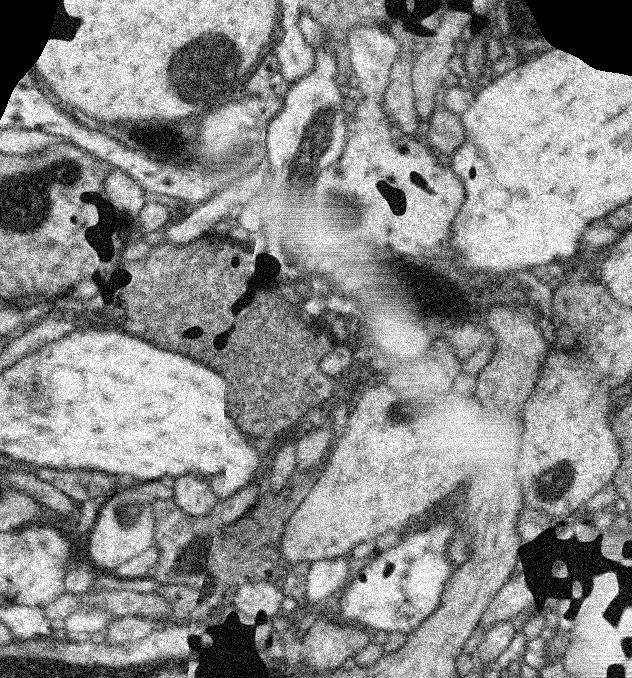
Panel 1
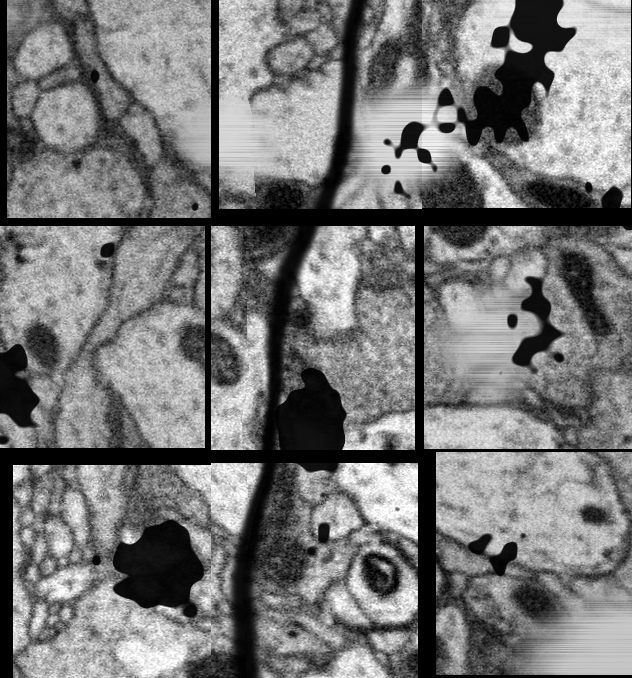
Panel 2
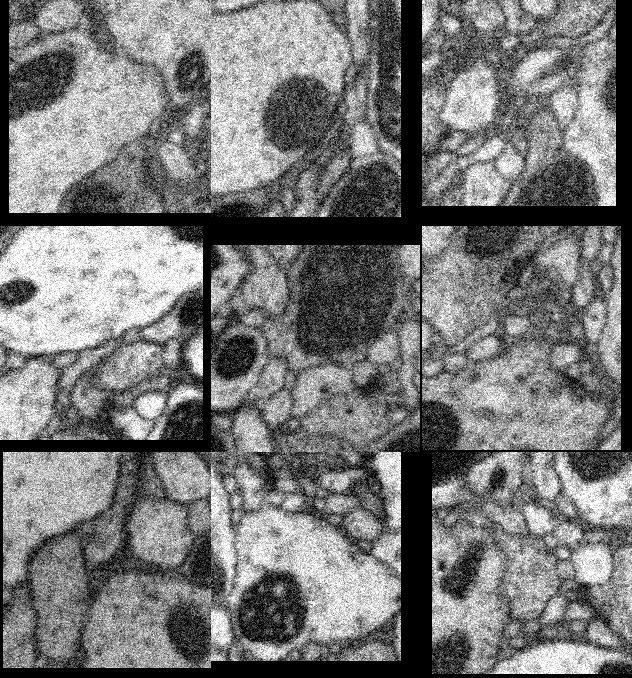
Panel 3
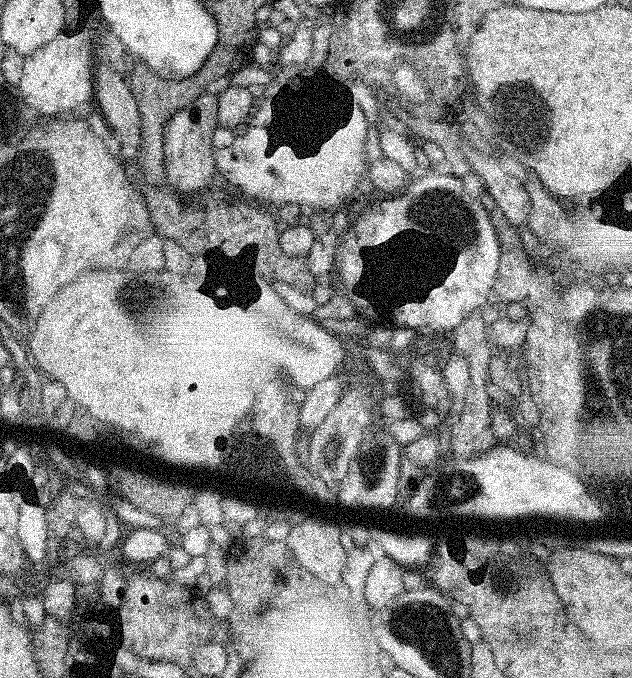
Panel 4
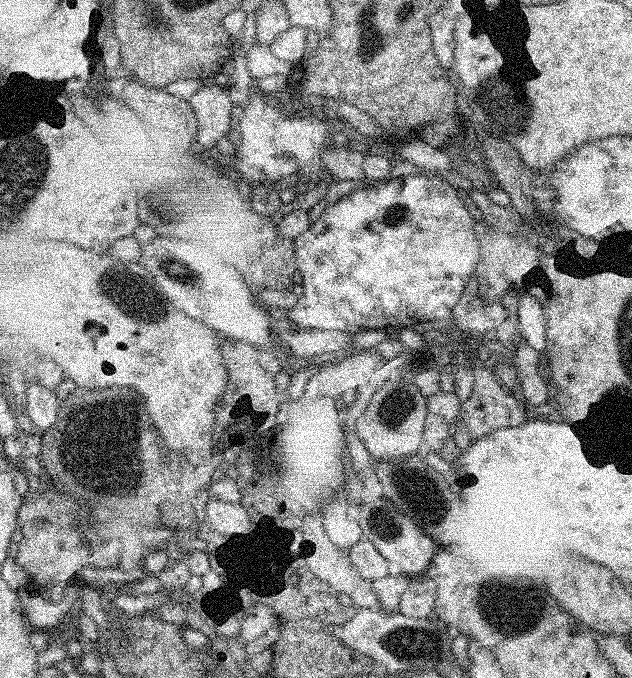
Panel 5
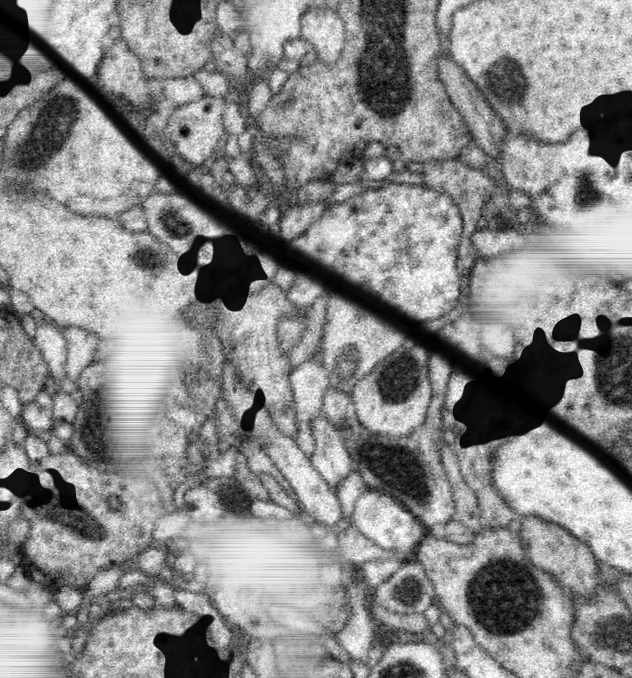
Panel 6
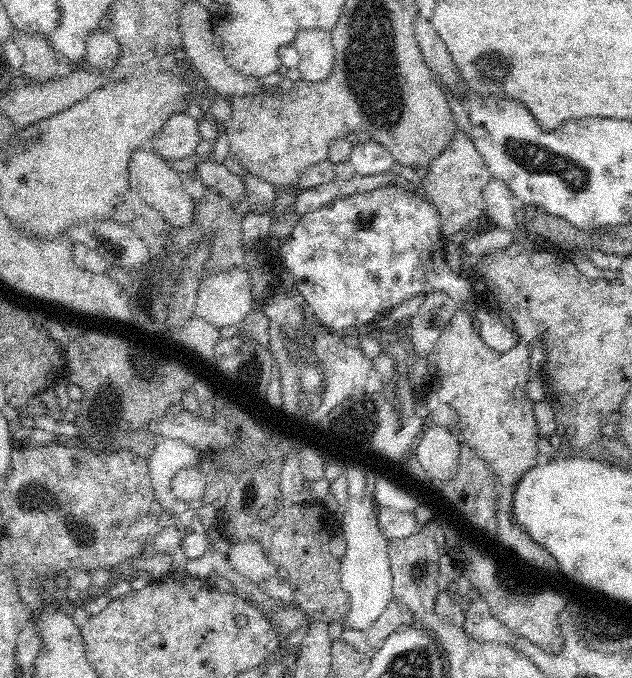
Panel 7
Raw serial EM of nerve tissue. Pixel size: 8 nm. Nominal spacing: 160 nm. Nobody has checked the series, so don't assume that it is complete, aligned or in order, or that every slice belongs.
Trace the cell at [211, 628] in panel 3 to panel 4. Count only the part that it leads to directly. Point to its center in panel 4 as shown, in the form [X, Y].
[386, 175]

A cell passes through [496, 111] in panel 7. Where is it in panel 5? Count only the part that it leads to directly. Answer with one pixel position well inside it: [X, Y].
[617, 191]

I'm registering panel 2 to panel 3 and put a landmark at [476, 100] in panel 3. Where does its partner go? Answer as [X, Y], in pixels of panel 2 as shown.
[321, 328]

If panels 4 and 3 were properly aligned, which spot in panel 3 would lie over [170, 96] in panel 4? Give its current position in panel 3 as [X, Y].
[41, 528]

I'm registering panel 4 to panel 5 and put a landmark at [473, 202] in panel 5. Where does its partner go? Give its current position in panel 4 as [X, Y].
[486, 201]

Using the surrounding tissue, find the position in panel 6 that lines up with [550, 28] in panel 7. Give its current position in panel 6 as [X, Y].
[562, 21]

